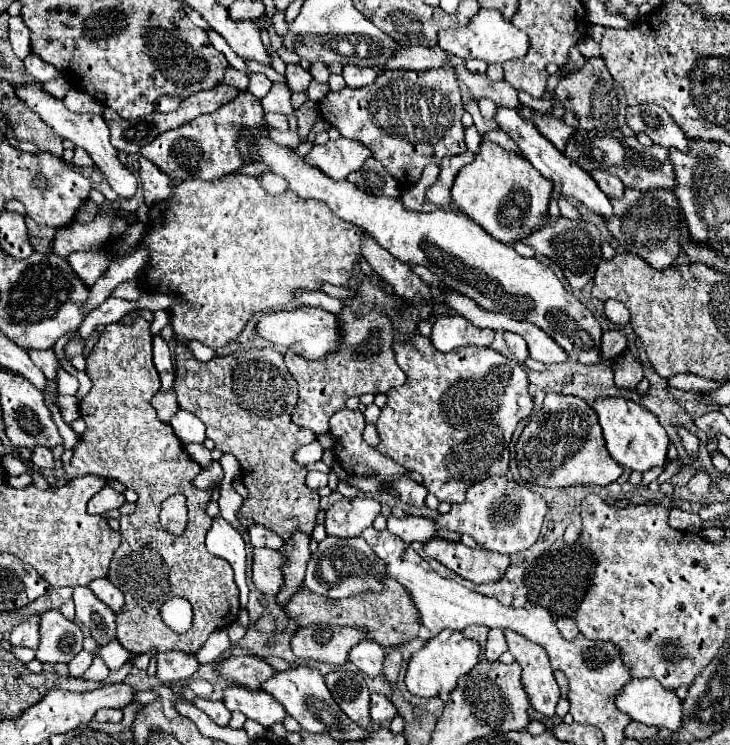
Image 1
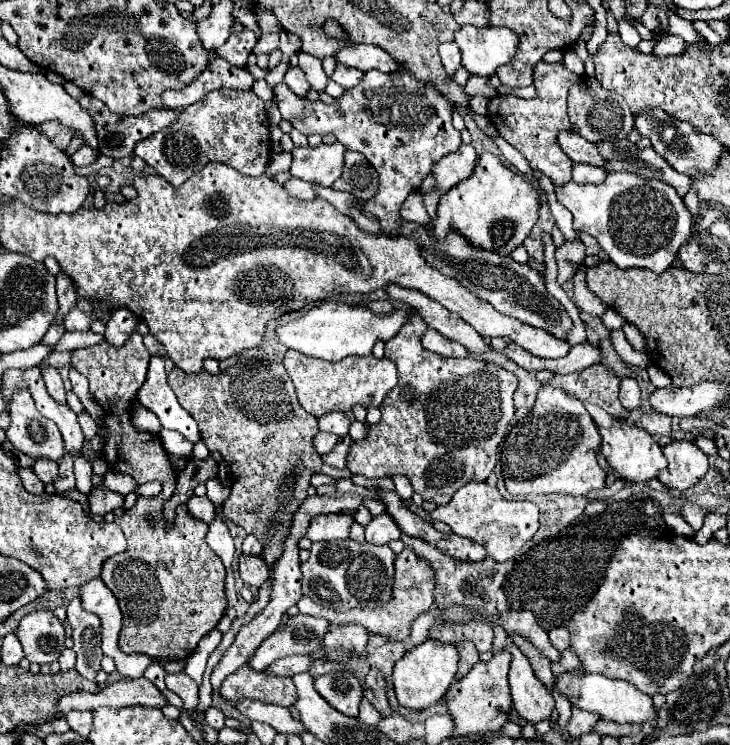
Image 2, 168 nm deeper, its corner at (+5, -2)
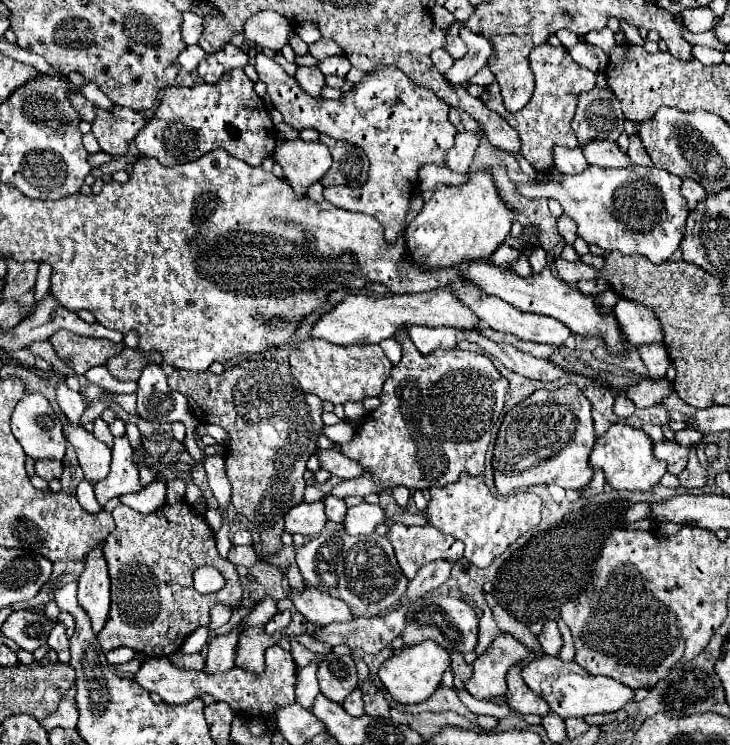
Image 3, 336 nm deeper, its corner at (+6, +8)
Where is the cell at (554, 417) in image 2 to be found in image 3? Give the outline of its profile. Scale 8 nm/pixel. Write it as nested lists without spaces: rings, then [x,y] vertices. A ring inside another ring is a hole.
[[[577,386],[535,390],[505,414],[497,432],[491,462],[497,494],[505,496],[533,484],[557,484],[565,490],[583,490],[593,476],[593,468],[589,466],[593,444],[591,404]]]

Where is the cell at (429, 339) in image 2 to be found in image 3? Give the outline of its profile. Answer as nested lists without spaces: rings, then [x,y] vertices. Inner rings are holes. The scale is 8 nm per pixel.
[[[409,326],[407,336],[417,346],[421,354],[429,354],[437,348],[455,348],[455,332],[451,328],[427,328],[427,326]]]

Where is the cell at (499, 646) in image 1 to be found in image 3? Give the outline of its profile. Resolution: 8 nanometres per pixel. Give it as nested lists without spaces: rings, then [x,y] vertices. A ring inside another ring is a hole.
[[[427,594],[409,604],[409,612],[405,618],[405,628],[401,630],[401,638],[403,638],[403,646],[415,646],[429,638],[437,642],[441,648],[445,648],[447,652],[451,650],[473,652],[477,646],[477,626],[479,626],[477,616],[467,602],[459,598]]]

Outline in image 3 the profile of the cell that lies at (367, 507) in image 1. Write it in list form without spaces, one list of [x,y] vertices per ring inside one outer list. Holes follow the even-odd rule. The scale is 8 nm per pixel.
[[[301,502],[297,506],[293,506],[287,514],[285,514],[285,532],[289,534],[303,534],[303,536],[317,536],[323,526],[325,526],[327,518],[323,512],[323,502]]]

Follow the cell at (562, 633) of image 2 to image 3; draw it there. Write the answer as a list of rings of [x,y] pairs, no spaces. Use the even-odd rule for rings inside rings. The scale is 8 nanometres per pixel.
[[[555,620],[547,622],[545,628],[543,628],[543,632],[537,638],[539,638],[543,654],[549,654],[549,656],[557,656],[559,654],[561,646],[563,646],[563,638],[559,634],[559,628],[557,628]]]

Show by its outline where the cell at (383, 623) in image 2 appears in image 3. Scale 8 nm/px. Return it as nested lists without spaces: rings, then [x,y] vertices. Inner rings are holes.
[[[393,524],[385,534],[391,540],[397,562],[403,574],[413,580],[423,564],[429,564],[439,558],[451,558],[451,562],[463,556],[463,542],[451,538],[433,526],[403,526]]]

